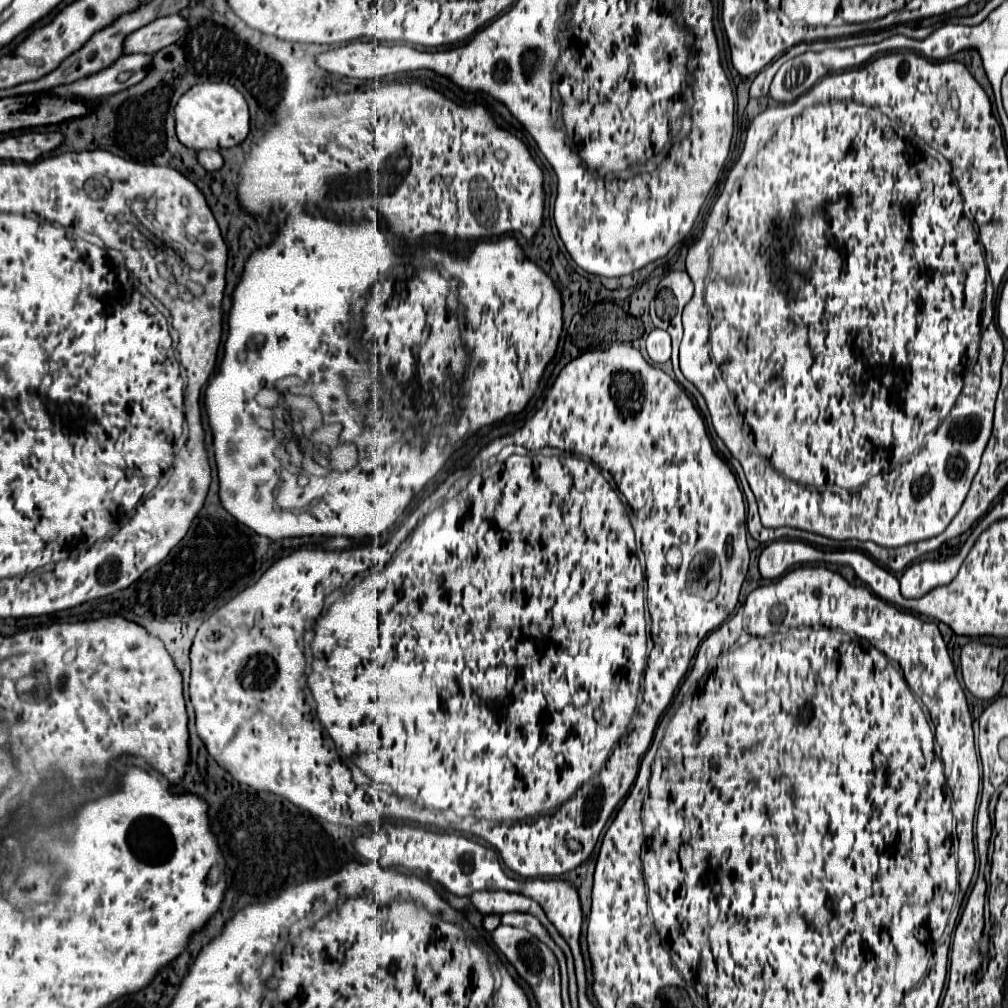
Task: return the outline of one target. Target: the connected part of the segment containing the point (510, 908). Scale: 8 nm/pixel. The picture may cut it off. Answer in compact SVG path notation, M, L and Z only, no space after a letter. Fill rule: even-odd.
M480 890L472 894L472 904L482 914L504 914L504 912L530 912L534 914L544 926L548 918L538 902L532 898L524 898L524 894L506 894L506 890Z

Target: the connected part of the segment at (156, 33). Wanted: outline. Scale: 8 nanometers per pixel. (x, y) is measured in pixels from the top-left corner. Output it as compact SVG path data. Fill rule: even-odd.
M172 14L160 20L154 20L150 26L144 26L142 30L132 32L126 40L124 52L136 54L136 52L150 52L156 54L158 50L166 48L168 44L174 44L186 30L186 18L180 14Z

